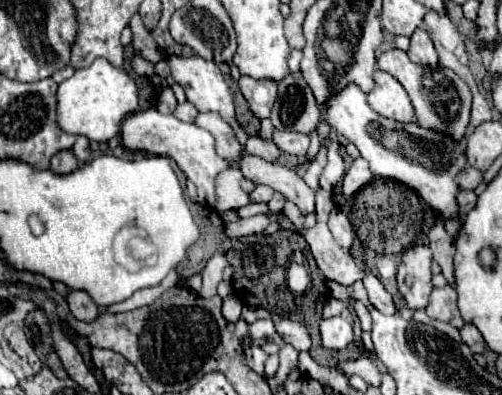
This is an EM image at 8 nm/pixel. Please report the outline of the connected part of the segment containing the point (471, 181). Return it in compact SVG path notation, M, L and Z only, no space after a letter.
M467 166L457 178L457 182L463 190L475 190L481 184L481 180L483 180L483 170L477 170L471 166Z

